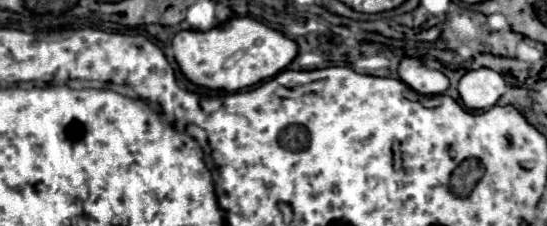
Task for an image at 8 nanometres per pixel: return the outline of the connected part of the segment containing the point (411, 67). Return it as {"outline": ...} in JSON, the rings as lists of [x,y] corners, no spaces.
{"outline":[[[405,57],[399,63],[399,77],[421,95],[439,95],[449,87],[449,79],[435,69],[423,65],[421,57]]]}

